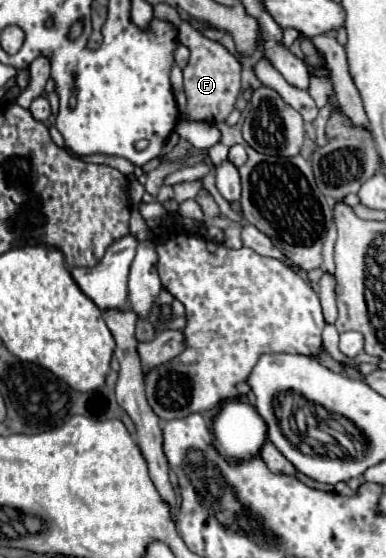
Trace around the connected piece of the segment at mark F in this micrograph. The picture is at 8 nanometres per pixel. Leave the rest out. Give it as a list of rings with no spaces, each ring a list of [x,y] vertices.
[[[182,22],[178,30],[178,38],[182,44],[190,48],[190,60],[184,72],[184,92],[186,92],[186,114],[192,120],[216,124],[226,120],[234,110],[236,98],[240,94],[240,62],[218,42],[204,38],[198,30],[194,30],[188,22]]]

